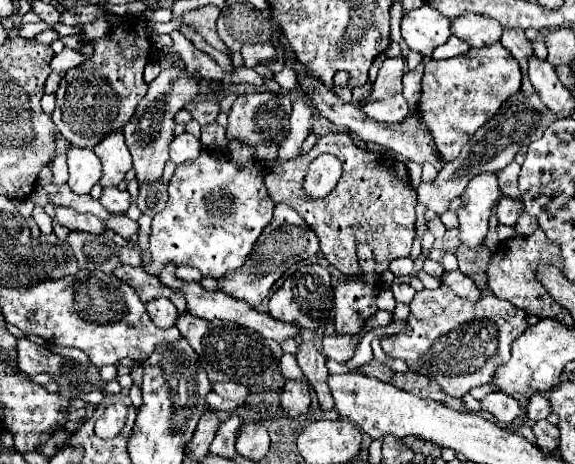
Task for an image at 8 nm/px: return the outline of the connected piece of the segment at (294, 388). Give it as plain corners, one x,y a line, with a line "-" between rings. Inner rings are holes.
286,380
286,386
280,394
280,406
282,410
292,418
300,418
302,414
306,414
310,410
312,398
310,398
310,390
308,384
300,382
300,380

